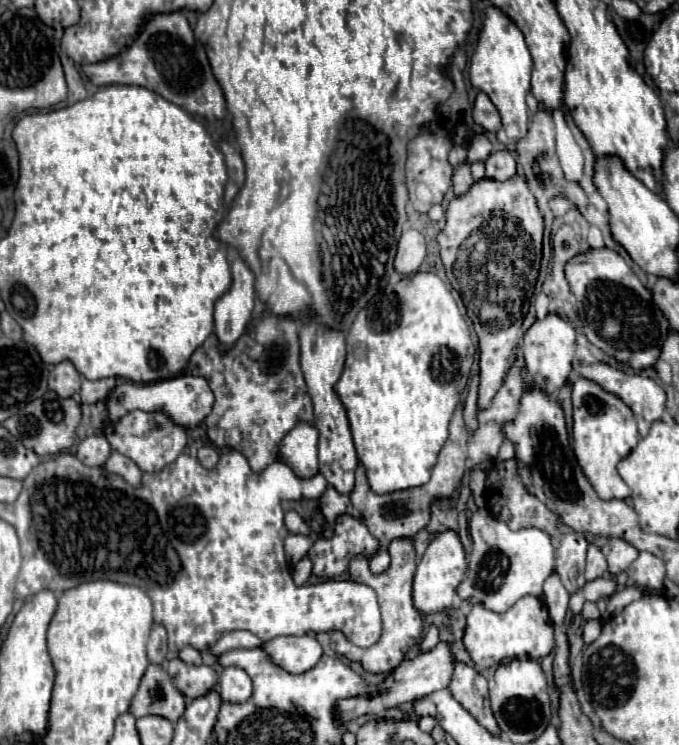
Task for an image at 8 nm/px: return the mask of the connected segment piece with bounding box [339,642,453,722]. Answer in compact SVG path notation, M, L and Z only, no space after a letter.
M439 642L431 652L417 652L413 658L403 660L399 668L395 668L383 682L375 686L371 696L351 696L351 700L339 700L339 716L343 716L343 722L349 722L359 716L377 716L405 702L415 702L431 692L447 688L451 672L453 672L453 654L449 650L449 644Z

